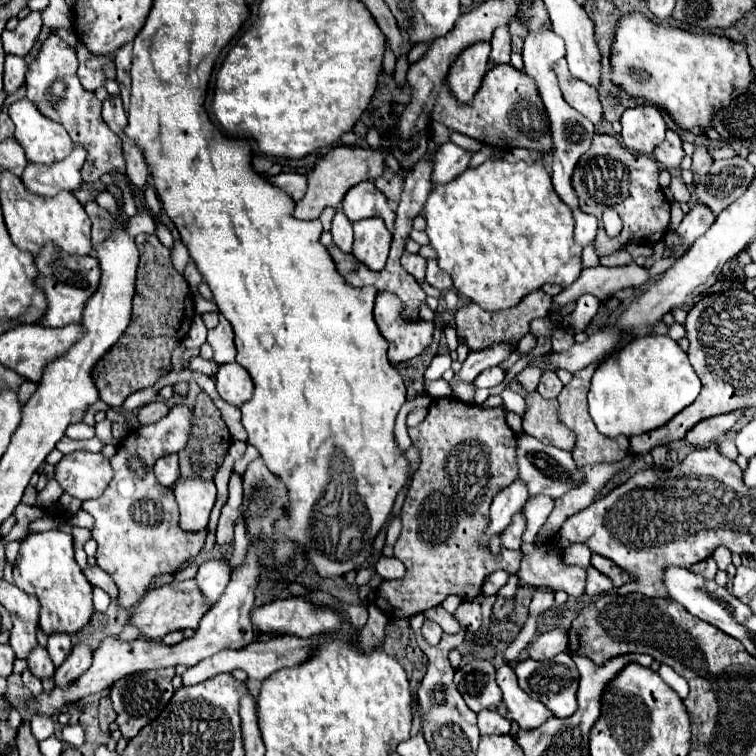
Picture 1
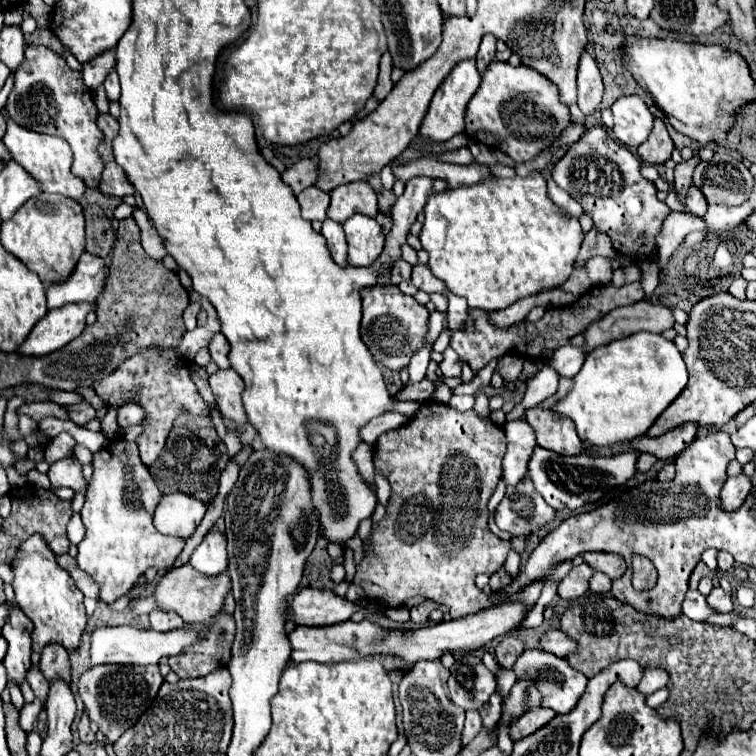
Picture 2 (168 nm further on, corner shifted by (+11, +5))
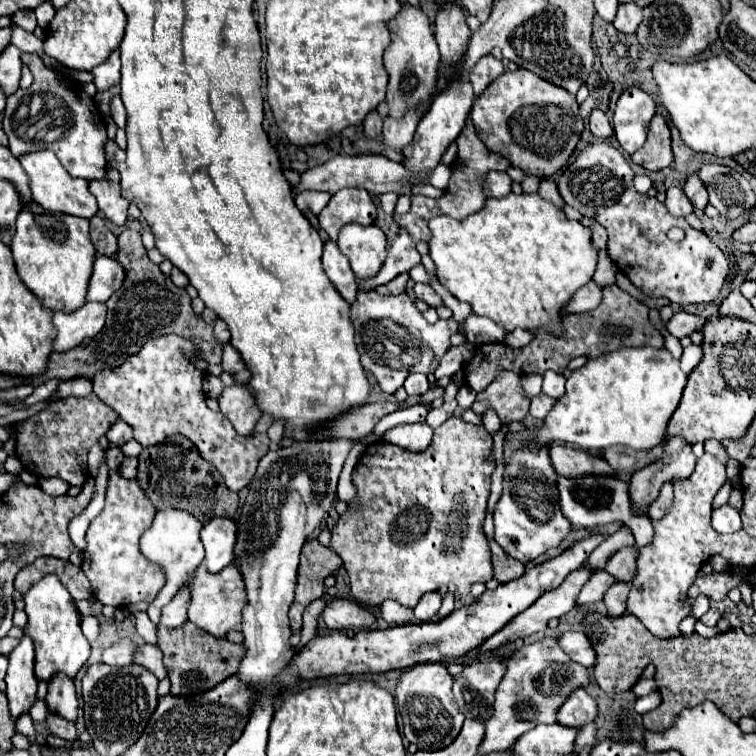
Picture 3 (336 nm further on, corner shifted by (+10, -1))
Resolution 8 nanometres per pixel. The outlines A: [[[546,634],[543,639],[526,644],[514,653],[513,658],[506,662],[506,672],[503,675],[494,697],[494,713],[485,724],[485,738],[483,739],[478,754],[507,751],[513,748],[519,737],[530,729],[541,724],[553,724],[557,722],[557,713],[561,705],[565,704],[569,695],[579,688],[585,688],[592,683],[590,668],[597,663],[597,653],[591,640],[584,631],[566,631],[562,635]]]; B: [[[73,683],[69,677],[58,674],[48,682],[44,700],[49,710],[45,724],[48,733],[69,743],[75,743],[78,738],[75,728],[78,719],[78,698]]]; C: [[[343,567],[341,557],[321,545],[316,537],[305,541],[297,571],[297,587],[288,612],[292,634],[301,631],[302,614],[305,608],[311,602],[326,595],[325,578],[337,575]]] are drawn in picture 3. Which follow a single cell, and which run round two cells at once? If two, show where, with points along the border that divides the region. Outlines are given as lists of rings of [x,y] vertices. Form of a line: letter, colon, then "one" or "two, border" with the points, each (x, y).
A: two, border (558, 636), (558, 644), (568, 655), (576, 662), (589, 668)
B: two, border (49, 711), (55, 712), (74, 723)
C: one

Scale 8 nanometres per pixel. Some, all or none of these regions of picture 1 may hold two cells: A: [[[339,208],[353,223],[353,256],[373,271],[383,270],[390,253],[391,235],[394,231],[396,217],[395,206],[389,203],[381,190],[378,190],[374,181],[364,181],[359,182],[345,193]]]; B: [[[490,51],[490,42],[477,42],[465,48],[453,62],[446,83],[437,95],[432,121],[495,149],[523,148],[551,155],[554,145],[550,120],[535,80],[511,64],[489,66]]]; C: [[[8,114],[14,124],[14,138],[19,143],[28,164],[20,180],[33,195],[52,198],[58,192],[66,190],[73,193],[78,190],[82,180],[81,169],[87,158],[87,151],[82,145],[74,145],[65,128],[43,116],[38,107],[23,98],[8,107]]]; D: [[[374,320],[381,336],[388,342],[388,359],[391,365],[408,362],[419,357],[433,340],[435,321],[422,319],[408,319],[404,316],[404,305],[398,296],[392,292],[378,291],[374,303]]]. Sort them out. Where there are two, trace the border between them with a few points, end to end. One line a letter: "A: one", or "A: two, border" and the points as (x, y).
A: two, border (353, 223), (359, 219), (377, 216), (391, 232)
B: two, border (489, 66), (469, 102), (461, 103), (453, 98), (447, 82)
C: two, border (74, 145), (68, 154), (58, 161), (50, 164), (28, 163)
D: one

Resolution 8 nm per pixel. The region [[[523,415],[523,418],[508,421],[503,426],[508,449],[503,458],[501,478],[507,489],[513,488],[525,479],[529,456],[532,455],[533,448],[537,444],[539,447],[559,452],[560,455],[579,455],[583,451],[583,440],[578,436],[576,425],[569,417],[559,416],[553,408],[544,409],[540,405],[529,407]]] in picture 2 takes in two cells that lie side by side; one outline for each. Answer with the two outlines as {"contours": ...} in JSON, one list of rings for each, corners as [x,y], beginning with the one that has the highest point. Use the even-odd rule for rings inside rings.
{"contours":[[[[529,407],[523,418],[533,429],[539,447],[559,452],[560,455],[579,455],[583,440],[578,436],[576,425],[569,417],[557,415],[544,407]]],[[[525,418],[508,421],[503,426],[508,441],[501,467],[501,478],[507,489],[518,485],[527,476],[529,456],[537,445],[536,436]]]]}

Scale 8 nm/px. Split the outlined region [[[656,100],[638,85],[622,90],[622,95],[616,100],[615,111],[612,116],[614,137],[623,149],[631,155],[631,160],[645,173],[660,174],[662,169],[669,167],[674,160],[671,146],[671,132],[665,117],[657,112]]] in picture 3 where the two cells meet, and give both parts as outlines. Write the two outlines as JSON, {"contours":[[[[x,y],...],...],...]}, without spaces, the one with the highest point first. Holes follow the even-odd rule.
{"contours":[[[[638,85],[622,90],[612,116],[614,137],[628,155],[633,155],[646,141],[649,122],[657,112],[656,100]]],[[[656,112],[649,122],[649,132],[645,144],[633,155],[631,160],[645,173],[660,174],[662,169],[669,167],[674,160],[671,146],[671,132],[665,117]]]]}

